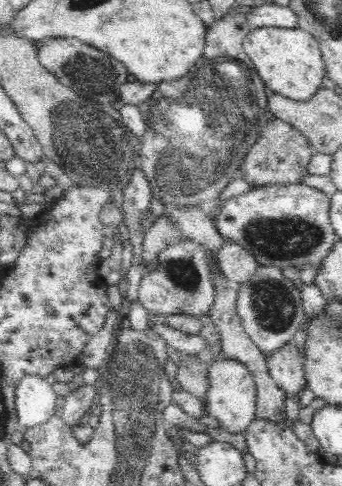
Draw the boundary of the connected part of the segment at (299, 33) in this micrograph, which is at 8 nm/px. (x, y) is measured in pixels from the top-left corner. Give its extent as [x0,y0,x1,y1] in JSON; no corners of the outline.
[243,28,326,101]

